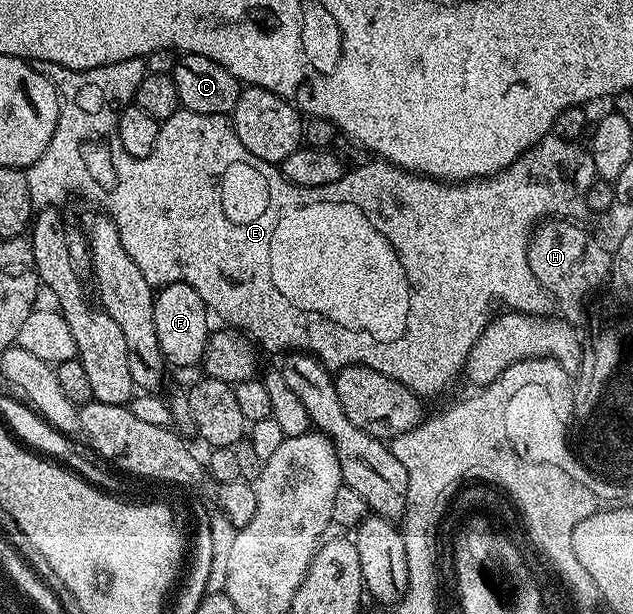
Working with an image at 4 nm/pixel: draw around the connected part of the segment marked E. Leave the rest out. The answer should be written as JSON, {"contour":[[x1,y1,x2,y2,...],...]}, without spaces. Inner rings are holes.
{"contour":[[145,58,116,61,116,65,104,65,87,71,73,71,59,63,39,59,33,60,32,66,53,83,58,91,59,101,58,124,52,133,52,141,48,141,48,149,33,165,25,168,30,199,35,205,46,209,51,206,49,203,62,203,69,195,94,195,95,201,98,202,95,204,101,205,117,225,124,249,131,253,146,251,144,270,151,287,157,289,166,286,167,283,192,285,200,293,207,308,226,322,223,324,239,332,248,333,255,344,263,343,270,351,286,353,293,349,298,353,315,355,332,373,337,373,344,367,364,365,368,369,376,369,376,373,384,373,400,381,400,385,404,385,419,397,438,395,457,375,459,378,460,372,465,368,468,353,472,353,472,345,476,345,480,333,492,318,490,306,494,303,494,295,503,303,505,306,503,308,522,311,526,315,545,314,545,296,539,291,536,273,532,273,532,265,528,265,530,236,534,234,534,228,547,216,585,216,586,194,596,178,589,150,581,142,561,139,551,133,543,137,535,147,524,152,520,159,508,165,501,173,485,179,439,181,416,175,413,171,405,171,395,163,370,161,374,163,366,163,355,171,347,170,340,177,340,181,332,181,332,185,301,187,286,180,275,164,248,153,248,149,244,149,244,141,236,137,234,124,227,116,205,115,185,109,179,109,159,126,156,149,152,149,148,157,137,159,124,153,124,145,120,145,118,112,120,105,133,100,140,81,148,74]]}

